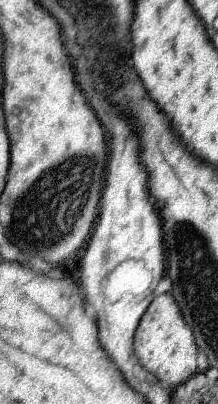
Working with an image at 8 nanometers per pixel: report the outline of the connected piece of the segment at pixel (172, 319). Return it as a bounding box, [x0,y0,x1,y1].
[133,293,198,387]

